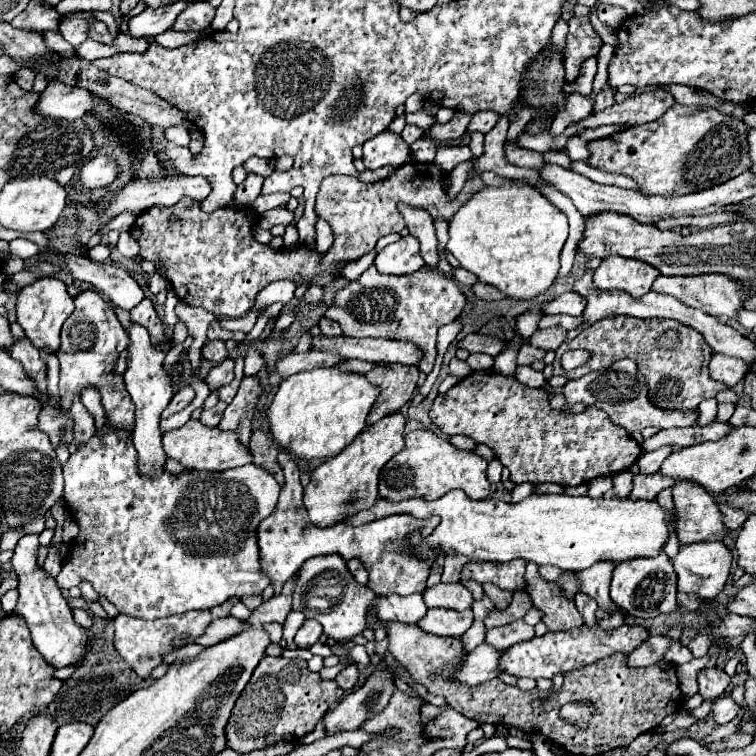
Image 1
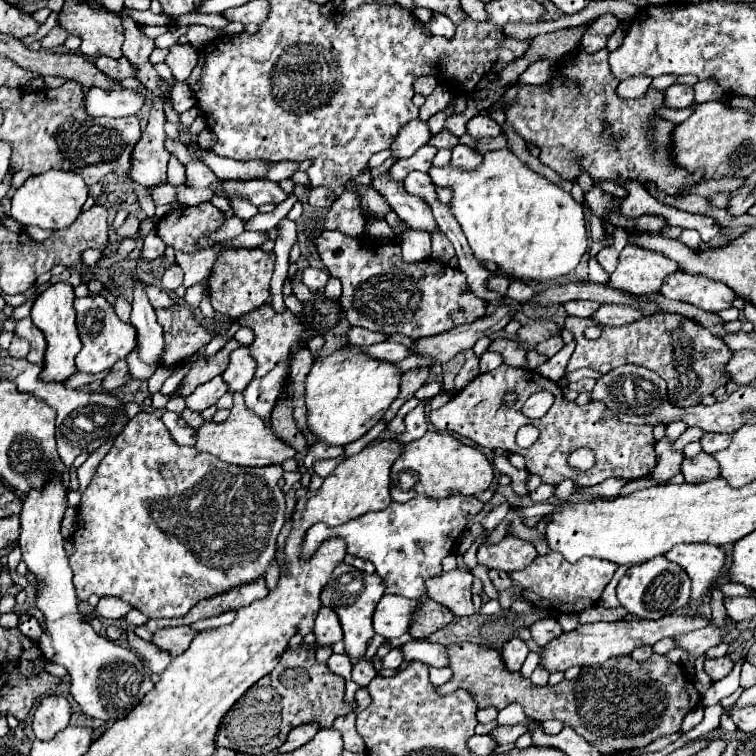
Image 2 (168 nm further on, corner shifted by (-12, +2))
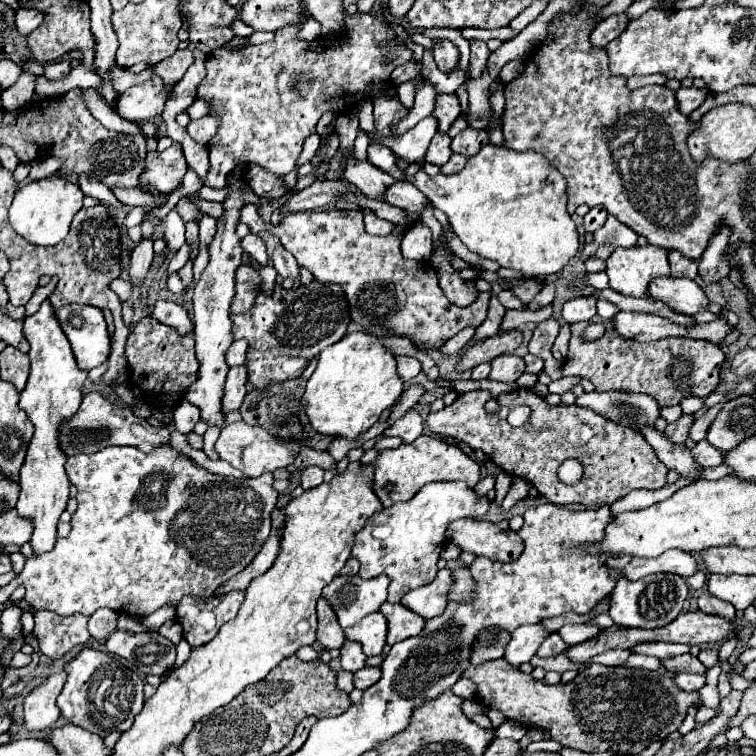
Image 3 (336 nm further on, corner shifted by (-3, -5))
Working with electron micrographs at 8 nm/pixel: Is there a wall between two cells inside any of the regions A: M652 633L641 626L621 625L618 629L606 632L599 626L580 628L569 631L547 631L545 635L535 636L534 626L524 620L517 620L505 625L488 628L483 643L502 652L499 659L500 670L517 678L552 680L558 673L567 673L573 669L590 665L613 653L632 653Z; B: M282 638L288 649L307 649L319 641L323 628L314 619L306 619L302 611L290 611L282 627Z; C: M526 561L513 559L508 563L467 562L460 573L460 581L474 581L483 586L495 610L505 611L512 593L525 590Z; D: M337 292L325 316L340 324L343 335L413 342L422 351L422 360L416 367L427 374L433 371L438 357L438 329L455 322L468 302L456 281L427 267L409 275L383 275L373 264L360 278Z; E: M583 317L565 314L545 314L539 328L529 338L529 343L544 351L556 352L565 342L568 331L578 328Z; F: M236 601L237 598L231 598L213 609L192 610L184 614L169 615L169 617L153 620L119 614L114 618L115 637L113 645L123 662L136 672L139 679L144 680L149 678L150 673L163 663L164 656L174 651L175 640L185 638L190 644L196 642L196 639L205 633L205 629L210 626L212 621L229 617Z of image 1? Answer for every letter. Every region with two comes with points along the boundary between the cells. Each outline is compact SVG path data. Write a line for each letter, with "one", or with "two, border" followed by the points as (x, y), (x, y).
A: two, border (534, 637), (516, 643), (502, 652)
B: two, border (306, 619), (293, 636), (293, 640), (298, 646)
C: two, border (483, 586), (490, 582), (511, 593)
D: one
E: two, border (538, 328), (559, 326), (567, 331)
F: one

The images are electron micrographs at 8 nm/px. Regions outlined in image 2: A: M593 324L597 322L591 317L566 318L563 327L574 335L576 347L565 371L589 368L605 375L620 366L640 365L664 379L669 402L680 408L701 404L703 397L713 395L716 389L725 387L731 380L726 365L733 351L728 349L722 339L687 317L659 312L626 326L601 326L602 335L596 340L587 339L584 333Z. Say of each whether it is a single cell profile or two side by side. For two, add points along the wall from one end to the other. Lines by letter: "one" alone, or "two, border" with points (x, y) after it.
A: one

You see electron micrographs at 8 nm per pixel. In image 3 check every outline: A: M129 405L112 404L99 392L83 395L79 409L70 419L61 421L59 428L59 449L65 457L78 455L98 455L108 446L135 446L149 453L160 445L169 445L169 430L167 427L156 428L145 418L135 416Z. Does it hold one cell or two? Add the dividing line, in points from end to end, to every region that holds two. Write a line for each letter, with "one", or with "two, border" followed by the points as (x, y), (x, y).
A: one

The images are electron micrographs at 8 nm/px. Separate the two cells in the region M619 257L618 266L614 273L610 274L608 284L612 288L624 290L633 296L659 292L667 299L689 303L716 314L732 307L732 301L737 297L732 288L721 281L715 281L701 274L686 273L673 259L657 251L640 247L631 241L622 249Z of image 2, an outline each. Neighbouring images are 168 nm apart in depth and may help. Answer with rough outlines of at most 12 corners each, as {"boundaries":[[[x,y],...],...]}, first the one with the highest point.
{"boundaries":[[[631,241],[608,284],[633,296],[660,292],[679,268]],[[680,268],[659,293],[716,314],[737,297],[721,281]]]}

